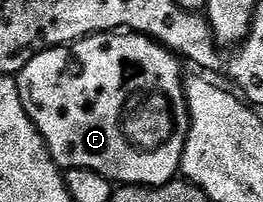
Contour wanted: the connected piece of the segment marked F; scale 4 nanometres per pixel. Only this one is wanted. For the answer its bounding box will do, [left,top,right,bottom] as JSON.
[16,32,190,186]

